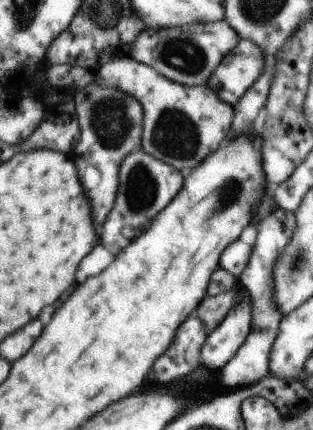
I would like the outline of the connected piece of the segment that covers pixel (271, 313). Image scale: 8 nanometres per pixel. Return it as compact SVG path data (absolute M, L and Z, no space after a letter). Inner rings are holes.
M282 208L272 210L268 216L260 219L258 224L258 236L254 242L254 248L250 254L250 259L246 268L239 277L239 285L248 290L252 296L250 333L246 336L244 344L240 346L236 355L222 368L222 381L224 391L226 388L242 388L242 386L250 386L260 382L264 376L268 377L269 373L269 357L271 354L272 344L278 335L278 328L282 322L282 314L276 308L276 302L272 300L272 268L280 256L280 252L290 242L294 230L296 230L296 218L294 211L286 211Z

